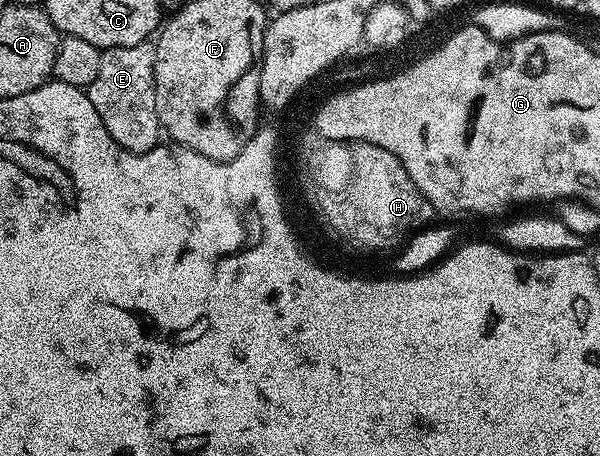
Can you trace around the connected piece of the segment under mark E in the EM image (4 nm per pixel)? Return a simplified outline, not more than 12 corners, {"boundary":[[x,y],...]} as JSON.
{"boundary":[[153,43],[105,49],[88,95],[129,152],[158,145]]}

